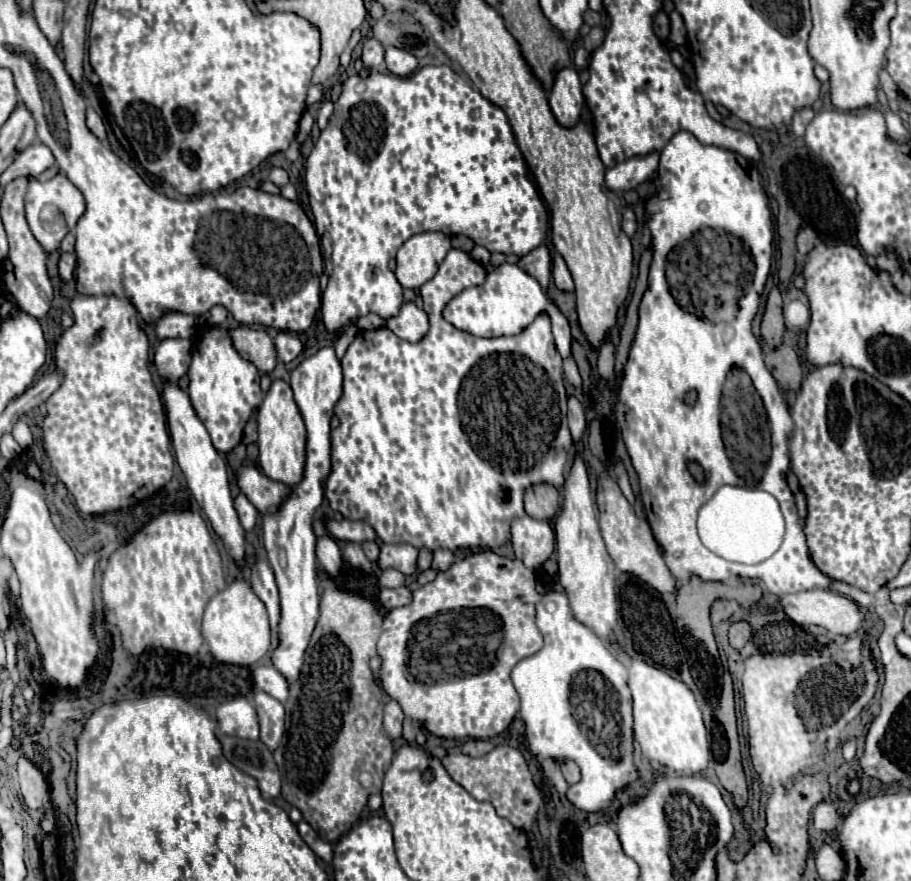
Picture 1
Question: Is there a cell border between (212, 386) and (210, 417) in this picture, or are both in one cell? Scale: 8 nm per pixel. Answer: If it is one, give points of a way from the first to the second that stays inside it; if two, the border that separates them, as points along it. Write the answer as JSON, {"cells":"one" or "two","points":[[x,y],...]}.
{"cells":"one","points":[[211,400]]}

